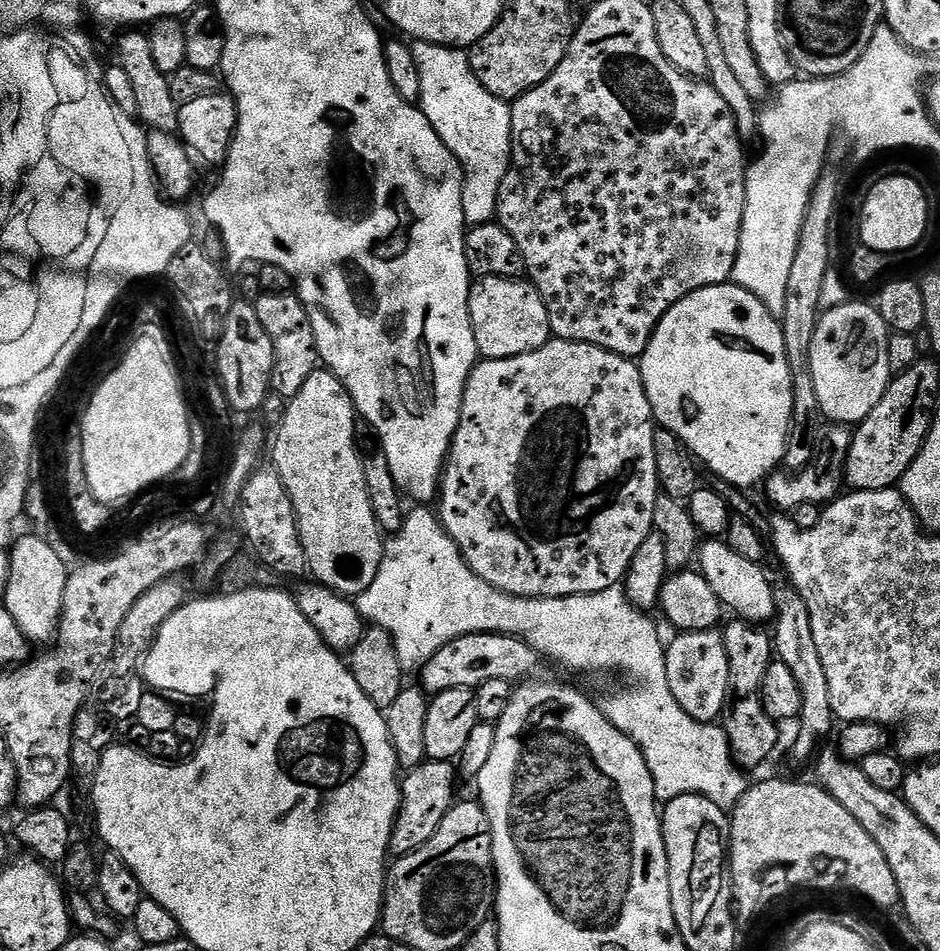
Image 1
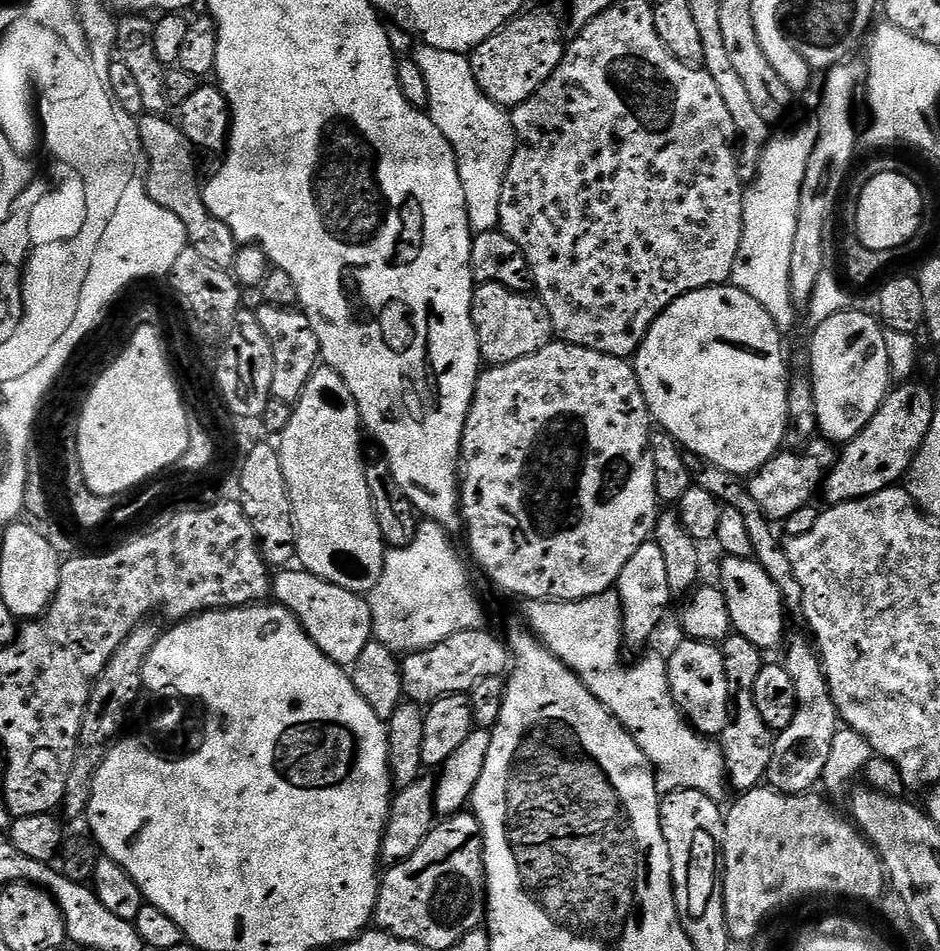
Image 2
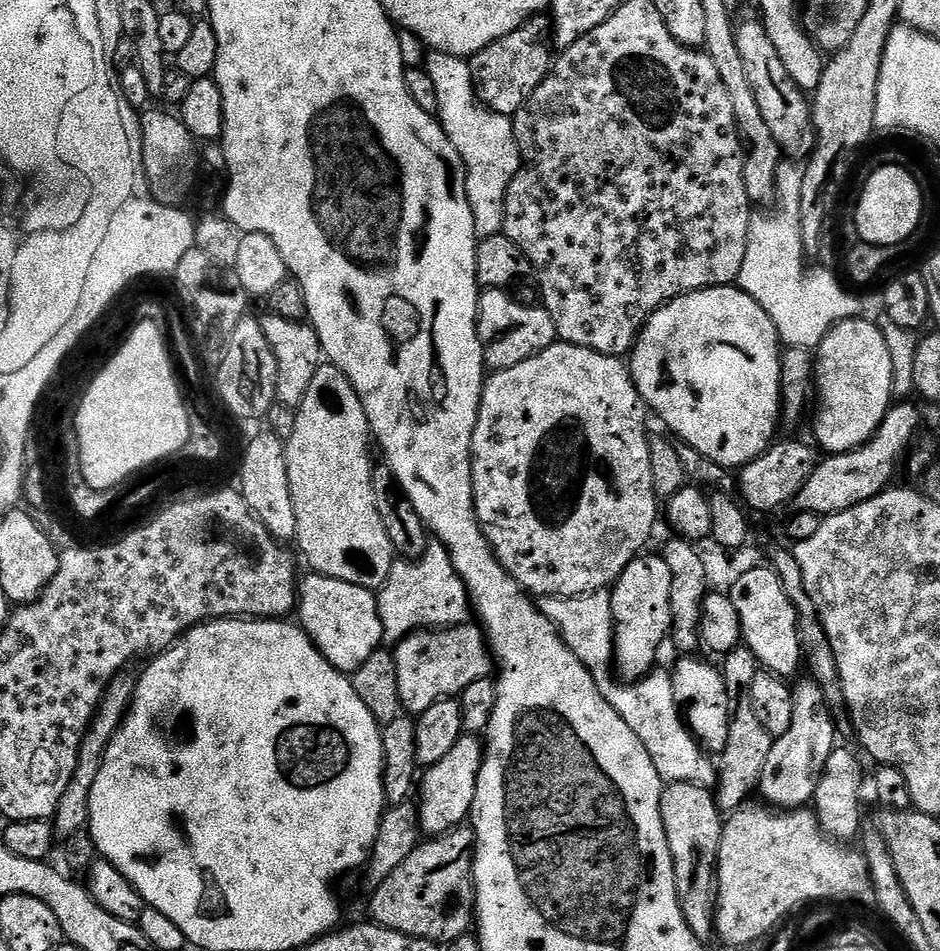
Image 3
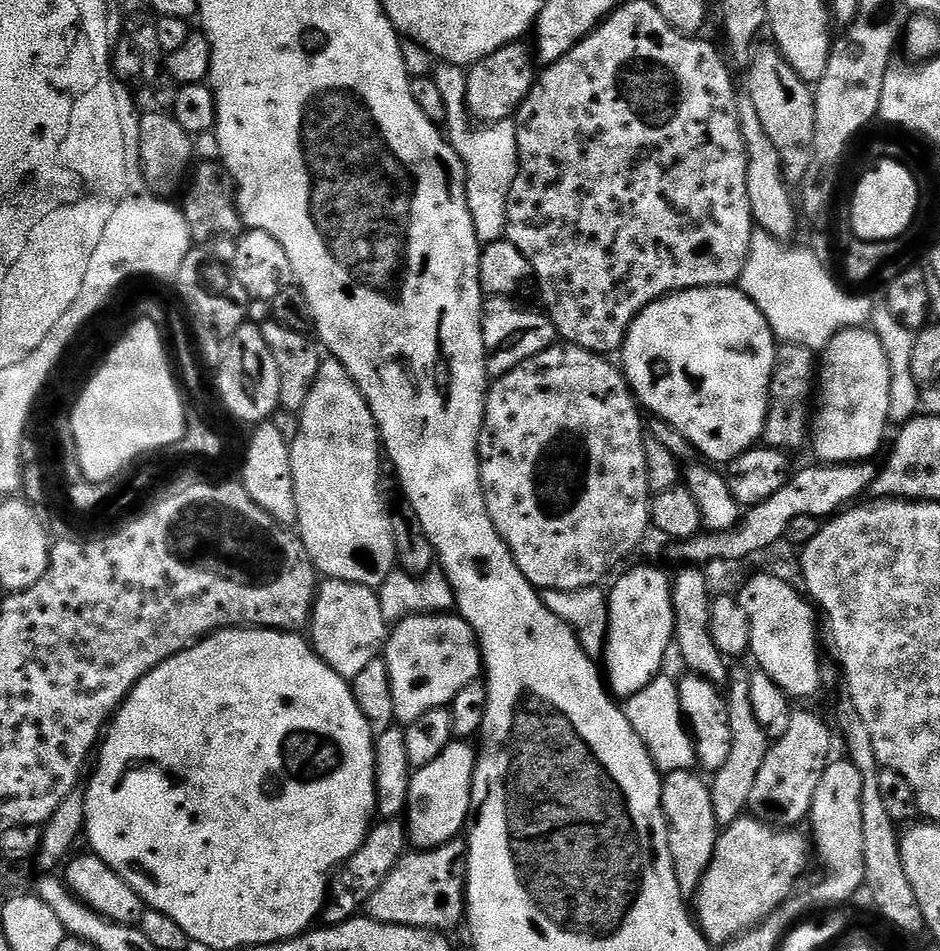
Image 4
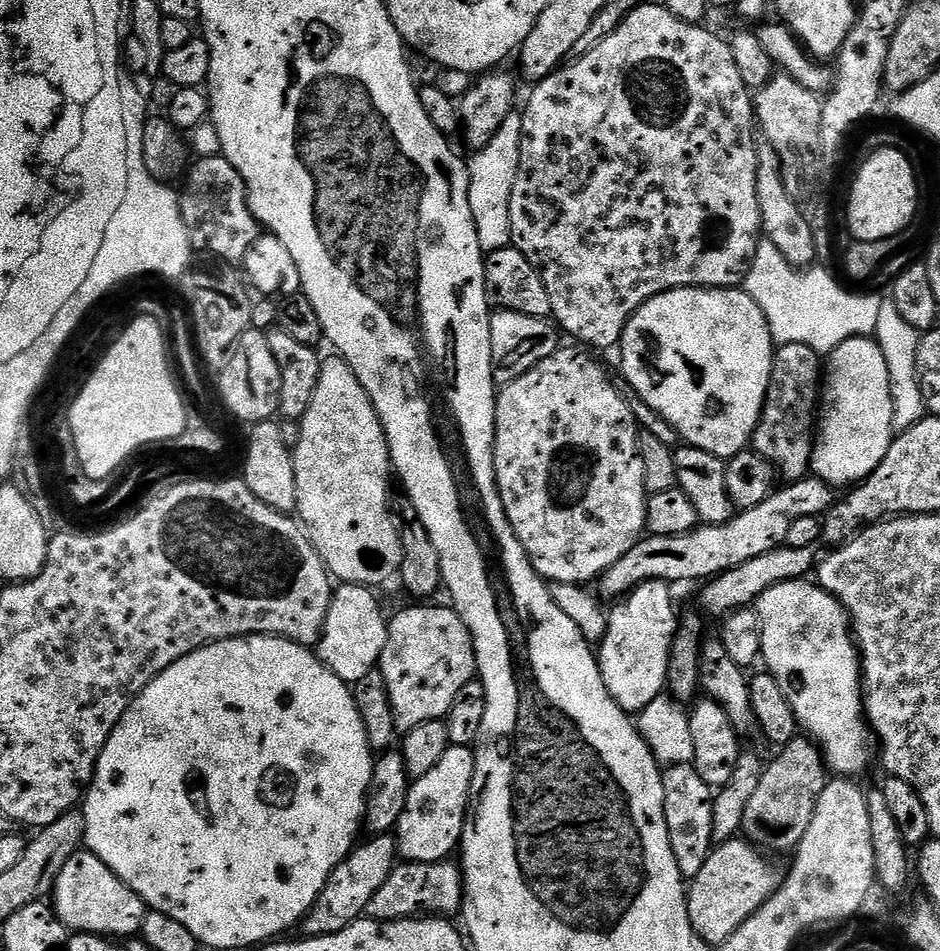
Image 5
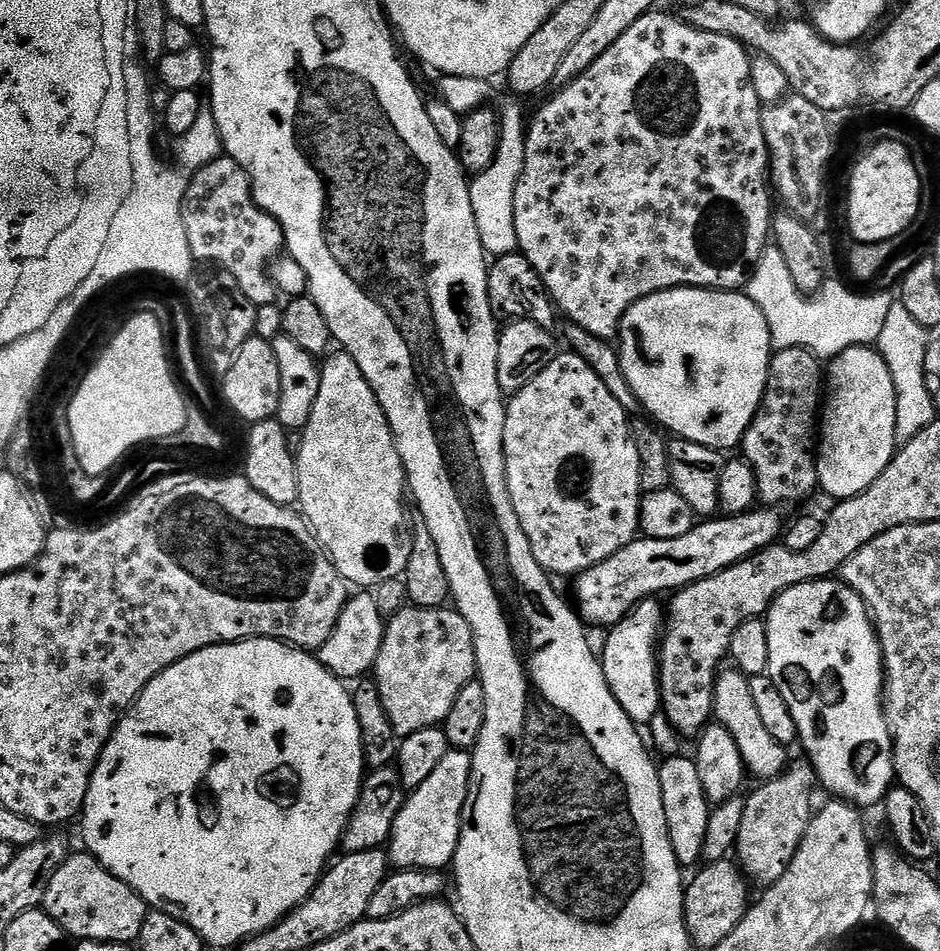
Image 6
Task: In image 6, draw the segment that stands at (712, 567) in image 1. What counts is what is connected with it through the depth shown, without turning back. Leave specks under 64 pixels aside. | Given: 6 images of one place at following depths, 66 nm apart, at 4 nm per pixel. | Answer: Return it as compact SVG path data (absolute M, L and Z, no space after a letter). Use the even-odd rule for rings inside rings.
M839 578L811 580L805 584L786 589L768 609L766 623L770 638L770 662L766 675L774 682L774 686L778 686L782 698L786 698L786 706L790 706L790 714L794 717L794 726L796 727L796 739L799 747L804 747L803 755L812 763L812 769L816 771L817 781L826 791L832 792L828 794L853 806L864 809L870 807L871 804L879 805L888 795L889 788L893 787L896 780L896 763L892 753L892 735L888 729L888 719L884 716L884 694L886 691L884 655L880 649L880 639L876 637L876 626L872 623L872 618L868 614L868 607L864 605L863 598Z

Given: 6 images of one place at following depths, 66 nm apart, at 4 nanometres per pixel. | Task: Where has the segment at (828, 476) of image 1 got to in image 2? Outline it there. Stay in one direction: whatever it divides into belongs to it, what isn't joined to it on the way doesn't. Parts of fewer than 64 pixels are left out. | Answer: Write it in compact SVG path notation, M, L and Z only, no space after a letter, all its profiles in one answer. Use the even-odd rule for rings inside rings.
M813 438L809 441L803 451L781 450L775 456L770 458L757 472L753 472L747 477L746 487L751 498L754 498L755 504L762 510L762 514L771 522L783 522L794 514L794 510L802 510L802 506L813 503L812 495L819 493L824 486L824 479L828 476L828 471L836 465L838 448L831 440L823 438Z

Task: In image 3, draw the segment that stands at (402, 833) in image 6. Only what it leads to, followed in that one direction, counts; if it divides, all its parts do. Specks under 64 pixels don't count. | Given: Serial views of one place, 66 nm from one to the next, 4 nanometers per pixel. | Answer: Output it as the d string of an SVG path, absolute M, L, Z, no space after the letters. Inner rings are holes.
M460 736L458 742L434 766L430 766L418 784L420 831L425 837L444 836L461 827L472 815L474 790L478 786L478 774L484 761L485 745L480 736Z

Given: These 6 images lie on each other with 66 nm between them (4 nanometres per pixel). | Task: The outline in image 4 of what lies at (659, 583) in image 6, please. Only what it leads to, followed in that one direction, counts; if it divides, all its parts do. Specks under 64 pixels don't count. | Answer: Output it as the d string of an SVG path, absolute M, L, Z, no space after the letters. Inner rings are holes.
M861 462L858 464L820 464L816 468L804 468L795 471L788 481L788 484L774 494L774 498L768 498L758 506L747 509L746 515L736 525L734 530L729 532L704 532L701 535L681 540L671 545L668 556L672 560L681 560L679 563L684 566L705 566L716 559L739 560L748 562L752 554L758 551L765 551L768 546L773 546L774 542L785 539L790 530L790 522L794 518L818 518L823 521L825 518L831 518L855 505L856 500L863 492L867 493L871 489L872 483L876 480L878 471L877 465L872 462Z

